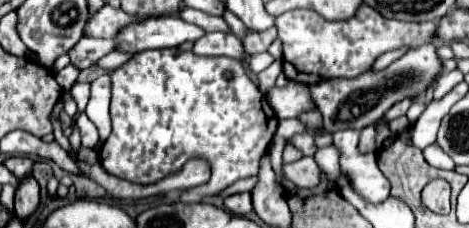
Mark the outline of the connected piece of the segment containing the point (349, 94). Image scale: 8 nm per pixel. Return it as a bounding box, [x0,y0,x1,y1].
[309,44,441,134]

